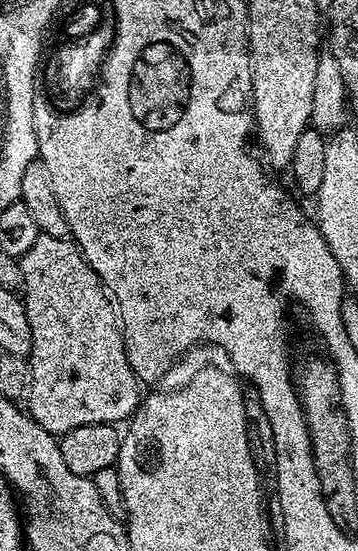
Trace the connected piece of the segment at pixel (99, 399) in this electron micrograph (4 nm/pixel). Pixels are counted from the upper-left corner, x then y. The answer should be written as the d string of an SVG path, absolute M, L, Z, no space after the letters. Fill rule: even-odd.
M41 235L37 239L37 243L33 243L33 247L29 247L29 251L25 251L25 255L18 258L18 262L23 306L25 307L25 315L29 319L29 331L33 331L33 347L31 348L29 358L31 384L25 398L26 412L41 427L45 427L45 431L56 435L73 431L73 427L85 427L93 423L115 425L116 423L126 422L131 414L139 408L141 400L139 388L141 388L141 382L133 371L133 367L129 367L129 359L123 346L123 331L112 298L109 296L107 290L103 288L103 285L99 281L99 276L93 271L93 267L89 267L89 263L83 260L83 254L79 252L79 246L67 237L44 237Z

